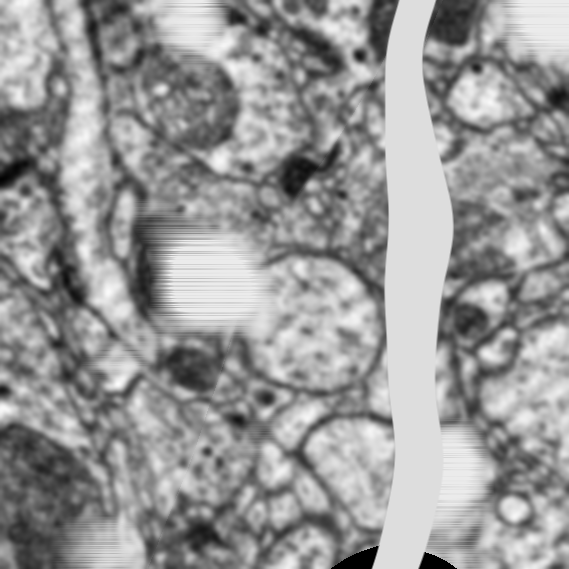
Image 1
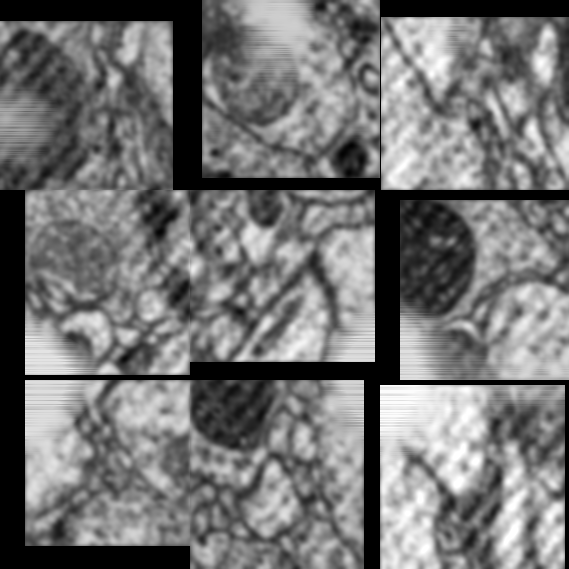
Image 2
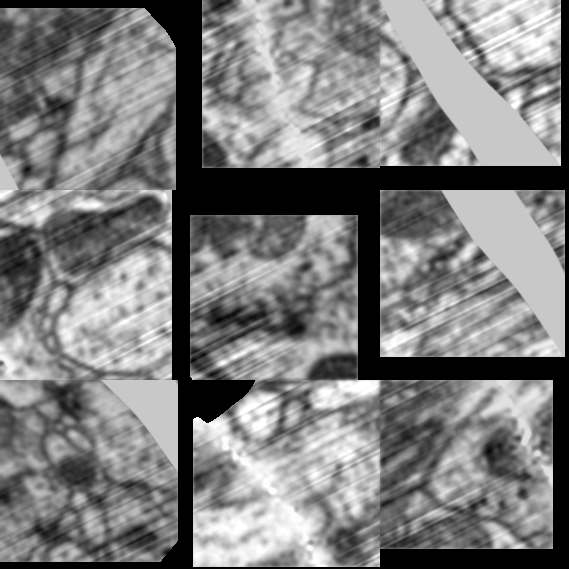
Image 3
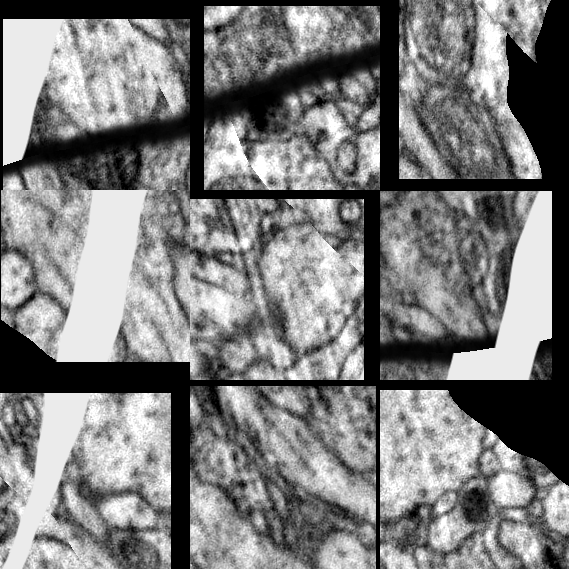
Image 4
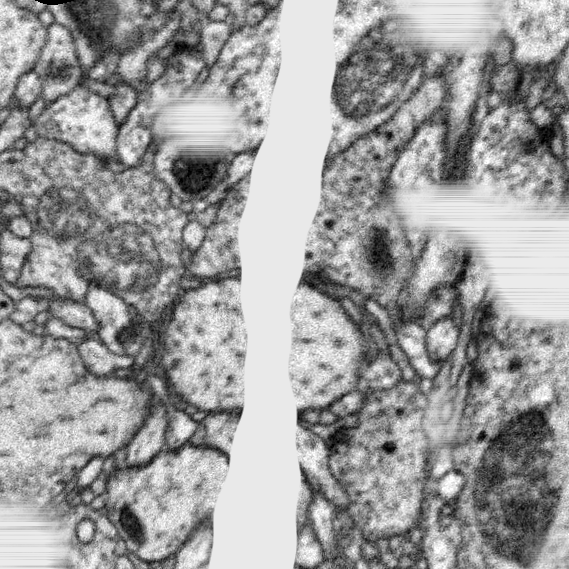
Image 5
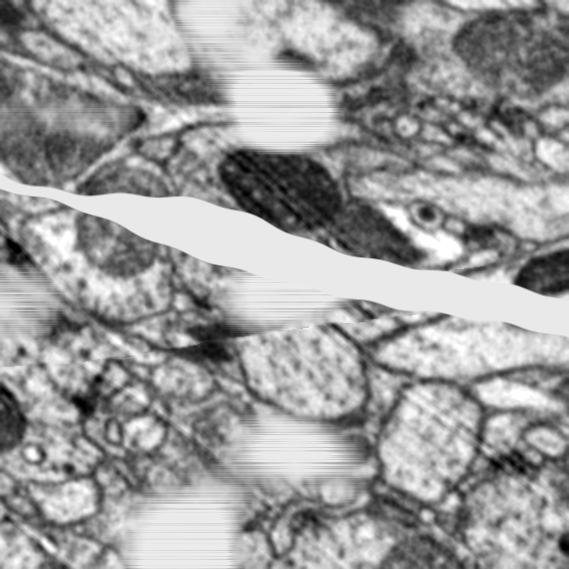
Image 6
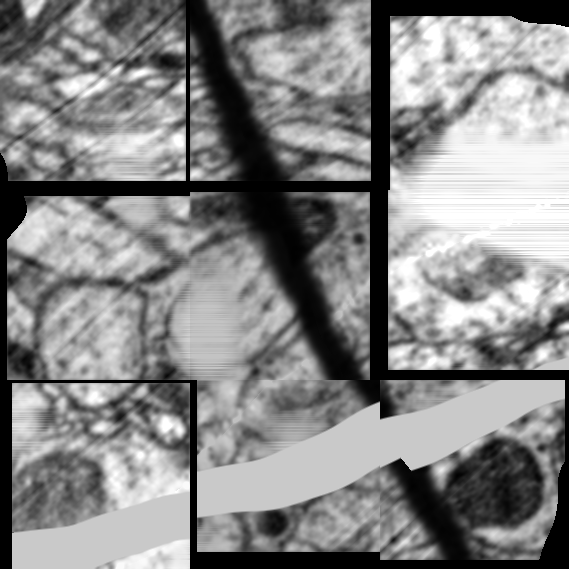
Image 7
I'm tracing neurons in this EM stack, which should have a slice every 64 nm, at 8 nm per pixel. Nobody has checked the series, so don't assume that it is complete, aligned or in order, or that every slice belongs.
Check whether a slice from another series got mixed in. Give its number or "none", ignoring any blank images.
none

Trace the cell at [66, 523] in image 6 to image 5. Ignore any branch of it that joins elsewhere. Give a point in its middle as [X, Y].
[82, 118]

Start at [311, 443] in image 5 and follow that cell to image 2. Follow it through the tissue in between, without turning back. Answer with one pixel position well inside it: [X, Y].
[317, 217]

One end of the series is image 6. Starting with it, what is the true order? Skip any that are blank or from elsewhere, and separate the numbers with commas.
6, 7, 3, 2, 4, 1, 5

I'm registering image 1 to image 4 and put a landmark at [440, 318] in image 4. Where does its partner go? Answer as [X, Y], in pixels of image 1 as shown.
[131, 418]

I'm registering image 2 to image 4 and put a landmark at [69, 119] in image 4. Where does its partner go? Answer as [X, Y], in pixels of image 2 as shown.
[476, 341]

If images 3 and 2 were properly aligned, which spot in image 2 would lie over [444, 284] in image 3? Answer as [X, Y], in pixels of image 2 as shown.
[119, 46]

